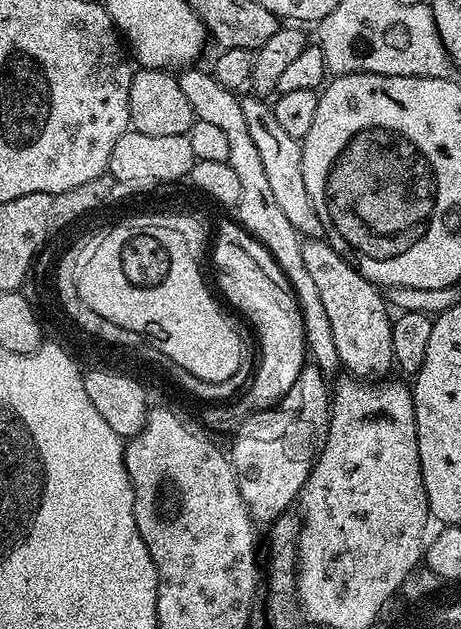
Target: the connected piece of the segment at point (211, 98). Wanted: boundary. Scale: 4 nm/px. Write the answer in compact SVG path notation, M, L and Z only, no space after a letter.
M184 69L179 72L182 93L186 93L186 101L190 101L190 109L196 119L210 121L223 130L227 138L227 146L230 148L227 162L242 184L240 200L234 208L234 214L237 215L235 218L253 239L258 240L263 247L267 247L272 260L280 266L292 286L292 292L296 295L300 306L301 319L304 322L304 341L311 362L315 363L316 368L326 377L335 376L341 370L341 366L338 345L334 345L334 329L330 329L330 317L326 317L322 297L318 294L318 288L310 278L305 263L302 262L302 236L282 214L282 208L277 204L274 193L270 189L266 168L262 165L262 156L250 138L250 128L246 125L246 117L242 113L241 96L237 92L226 89L207 70L192 70L196 69Z

